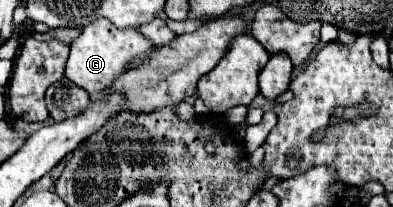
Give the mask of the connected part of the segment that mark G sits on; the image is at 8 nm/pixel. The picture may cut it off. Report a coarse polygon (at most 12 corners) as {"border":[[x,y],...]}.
{"border":[[95,19],[71,43],[65,77],[93,99],[153,45]]}

